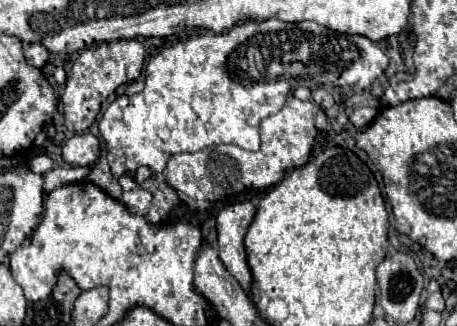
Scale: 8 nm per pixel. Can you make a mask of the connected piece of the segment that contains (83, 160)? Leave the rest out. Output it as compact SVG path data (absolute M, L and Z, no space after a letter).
M74 134L66 140L62 148L62 156L72 166L92 166L102 152L102 142L92 134Z

